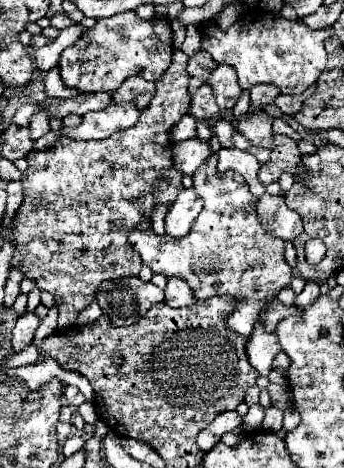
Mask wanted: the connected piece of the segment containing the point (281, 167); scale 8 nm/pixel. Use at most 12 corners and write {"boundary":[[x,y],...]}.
{"boundary":[[275,135],[271,161],[259,171],[269,185],[281,173],[301,177],[303,153],[287,135]]}

